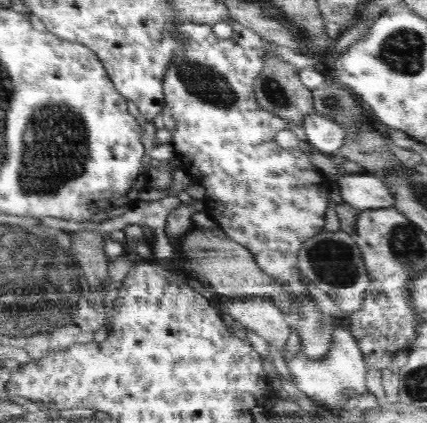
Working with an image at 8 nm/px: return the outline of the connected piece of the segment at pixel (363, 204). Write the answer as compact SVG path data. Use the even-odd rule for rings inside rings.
M371 172L345 174L337 180L342 201L360 210L393 208L395 196L389 186Z

